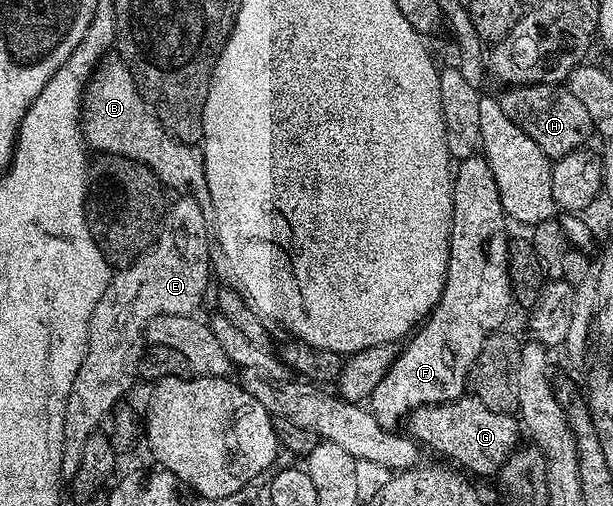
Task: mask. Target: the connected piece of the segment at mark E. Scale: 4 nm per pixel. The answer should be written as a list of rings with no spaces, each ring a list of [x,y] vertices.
[[[181,198],[166,207],[161,217],[164,233],[156,249],[149,251],[136,267],[130,268],[124,275],[117,277],[101,303],[97,305],[96,315],[93,316],[91,339],[89,341],[89,357],[85,360],[81,373],[75,374],[75,382],[71,382],[71,394],[67,394],[65,413],[63,414],[63,462],[61,463],[62,481],[72,481],[75,470],[79,470],[79,457],[83,455],[83,442],[91,438],[106,423],[107,414],[112,413],[109,404],[116,400],[117,395],[129,385],[133,375],[133,365],[137,361],[138,344],[142,328],[148,328],[152,316],[179,314],[187,316],[196,313],[205,291],[209,288],[209,248],[205,245],[205,230],[209,222],[198,202],[191,198]]]

